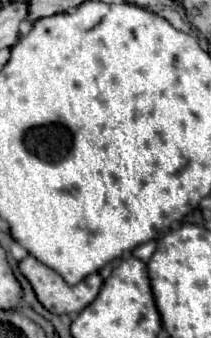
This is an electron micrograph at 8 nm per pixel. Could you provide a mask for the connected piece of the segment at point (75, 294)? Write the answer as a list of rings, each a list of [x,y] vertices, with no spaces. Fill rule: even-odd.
[[[33,256],[23,258],[19,262],[19,268],[25,274],[25,278],[31,282],[39,302],[51,314],[57,316],[81,312],[87,304],[91,304],[97,298],[103,286],[101,274],[89,274],[79,284],[69,286],[55,270],[51,270]]]

